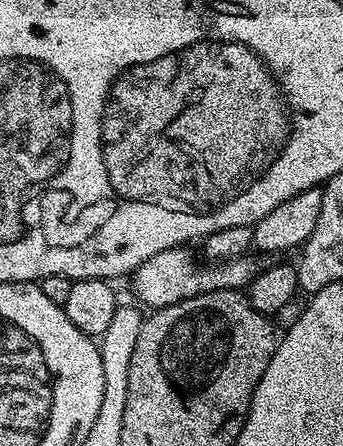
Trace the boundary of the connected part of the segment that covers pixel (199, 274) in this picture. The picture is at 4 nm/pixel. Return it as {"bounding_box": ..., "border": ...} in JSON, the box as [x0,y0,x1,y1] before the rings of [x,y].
{"bounding_box":[129,246,257,310],"border":[[[187,246],[161,250],[161,254],[153,254],[149,262],[141,262],[141,266],[129,280],[136,298],[140,300],[138,301],[140,305],[148,304],[148,309],[154,310],[173,306],[177,302],[200,296],[206,292],[216,292],[219,288],[243,290],[251,283],[251,279],[256,274],[257,265],[251,261],[250,255],[238,256],[232,260],[198,264],[191,257],[191,250]]]}

